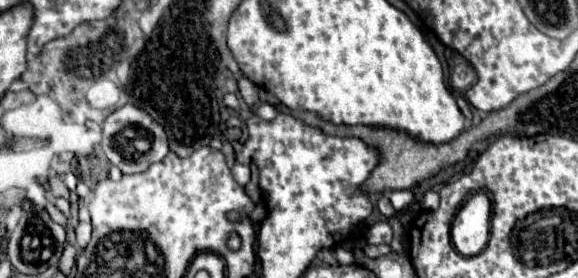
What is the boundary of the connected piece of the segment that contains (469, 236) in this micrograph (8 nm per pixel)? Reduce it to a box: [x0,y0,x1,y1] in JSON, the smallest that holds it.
[450,193,490,255]

